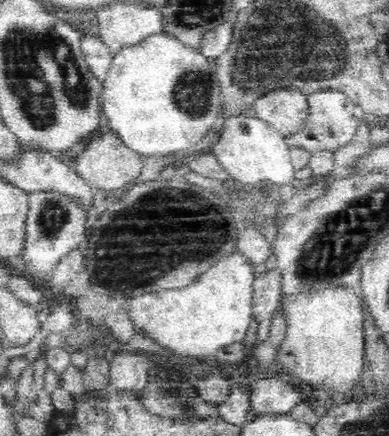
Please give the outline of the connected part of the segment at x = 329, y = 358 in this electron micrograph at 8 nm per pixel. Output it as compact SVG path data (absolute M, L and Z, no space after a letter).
M342 284L322 289L302 289L282 293L278 308L270 318L260 321L258 339L267 337L276 314L282 315L286 336L278 349L277 361L282 372L306 380L320 390L342 390L346 392L361 378L364 354L362 332L362 310L356 298L360 290L352 290Z

